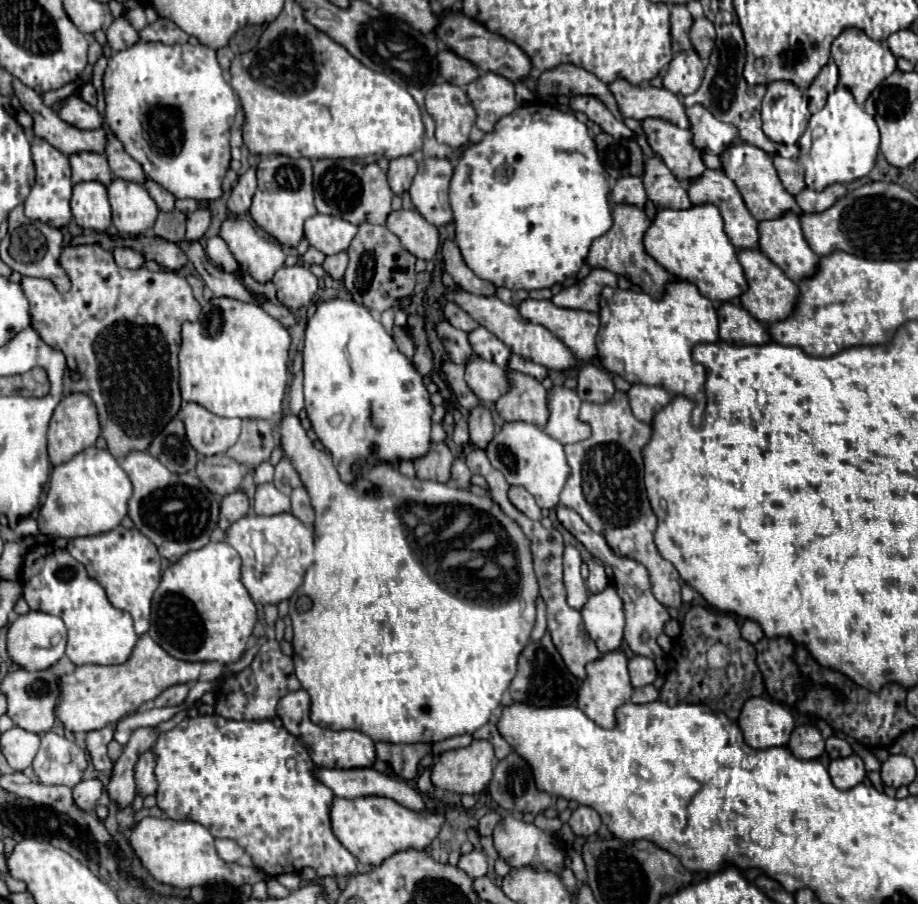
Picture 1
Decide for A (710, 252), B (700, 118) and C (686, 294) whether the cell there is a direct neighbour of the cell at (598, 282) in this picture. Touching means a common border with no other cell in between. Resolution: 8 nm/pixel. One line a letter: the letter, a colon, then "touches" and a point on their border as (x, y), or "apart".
A: apart
B: apart
C: touches (601, 293)

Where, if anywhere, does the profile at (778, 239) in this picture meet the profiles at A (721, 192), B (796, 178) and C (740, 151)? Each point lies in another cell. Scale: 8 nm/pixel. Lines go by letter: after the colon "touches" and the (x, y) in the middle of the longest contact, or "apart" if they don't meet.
A: touches (759, 235)
B: apart
C: touches (781, 216)

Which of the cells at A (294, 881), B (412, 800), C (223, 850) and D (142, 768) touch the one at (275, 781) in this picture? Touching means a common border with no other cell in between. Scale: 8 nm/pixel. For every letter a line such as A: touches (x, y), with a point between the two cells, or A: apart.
A: touches (286, 873)
B: touches (323, 782)
C: touches (239, 846)
D: touches (154, 771)

